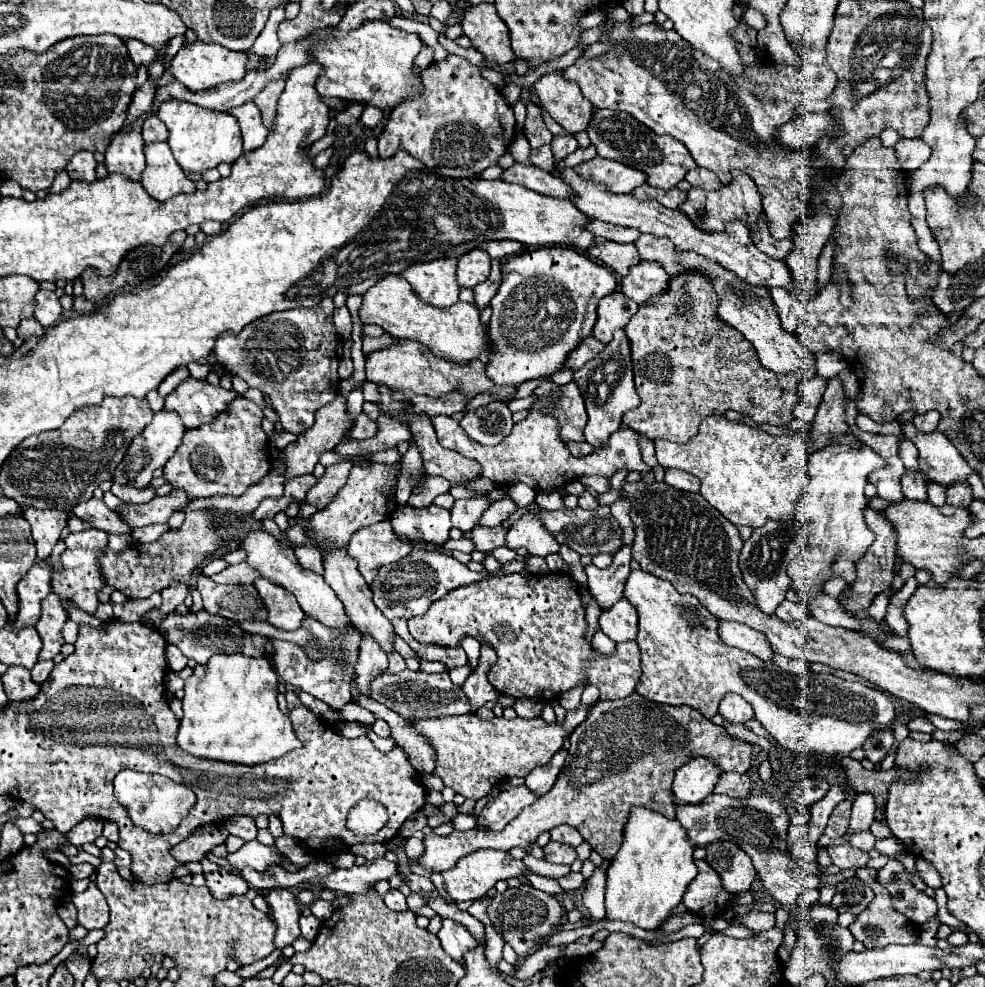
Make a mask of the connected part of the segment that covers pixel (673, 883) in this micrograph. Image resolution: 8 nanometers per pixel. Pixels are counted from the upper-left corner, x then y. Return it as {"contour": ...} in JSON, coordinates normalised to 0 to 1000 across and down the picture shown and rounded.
{"contour":[[[644,819],[644,823],[640,823],[634,835],[634,853],[617,879],[615,928],[619,932],[642,934],[656,942],[668,940],[668,936],[674,930],[678,930],[680,922],[692,914],[698,896],[707,890],[707,875],[703,863],[705,863],[705,855],[698,851],[698,845],[688,835],[688,831],[680,831],[670,823],[660,823],[658,819]]]}

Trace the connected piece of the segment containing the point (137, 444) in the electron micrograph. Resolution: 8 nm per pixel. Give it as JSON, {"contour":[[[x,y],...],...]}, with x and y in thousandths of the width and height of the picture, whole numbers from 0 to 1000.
{"contour":[[[169,415],[158,417],[156,424],[154,424],[154,428],[132,450],[128,464],[122,468],[122,472],[116,478],[116,488],[118,490],[138,492],[138,494],[148,494],[150,488],[154,486],[154,478],[158,474],[164,474],[177,462],[179,454],[185,448],[187,438],[189,438],[189,432],[185,430],[185,426],[183,426],[183,421],[179,417],[169,417]]]}

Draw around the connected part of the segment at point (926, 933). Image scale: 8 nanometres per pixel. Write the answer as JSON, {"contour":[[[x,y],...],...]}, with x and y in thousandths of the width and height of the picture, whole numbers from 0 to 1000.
{"contour":[[[946,930],[944,934],[936,936],[934,938],[934,954],[940,956],[940,958],[950,958],[950,954],[952,954],[952,950],[950,950],[952,938],[954,938],[954,932],[952,930]]]}

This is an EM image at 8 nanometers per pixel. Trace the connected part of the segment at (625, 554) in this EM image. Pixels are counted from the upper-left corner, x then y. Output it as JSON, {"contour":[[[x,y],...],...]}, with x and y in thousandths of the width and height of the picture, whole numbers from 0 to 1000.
{"contour":[[[631,553],[623,561],[623,569],[619,575],[609,578],[603,571],[593,573],[593,580],[597,584],[597,598],[607,610],[611,620],[621,616],[631,606],[634,592],[640,582],[640,567],[642,567],[642,553]]]}

